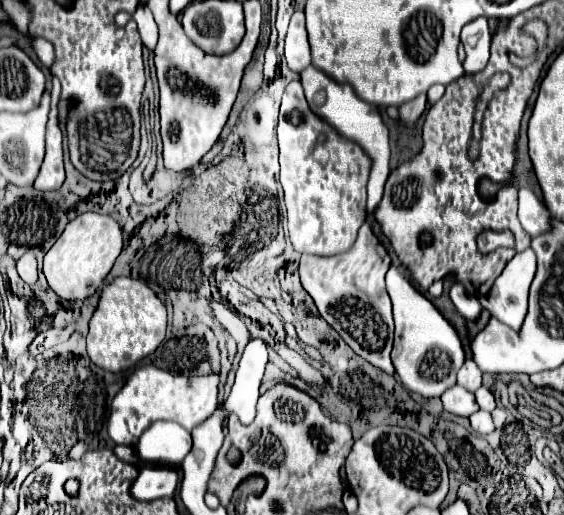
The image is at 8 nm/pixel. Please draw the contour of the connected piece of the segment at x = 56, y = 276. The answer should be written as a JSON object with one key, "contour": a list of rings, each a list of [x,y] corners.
{"contour":[[[85,212],[65,226],[59,240],[45,254],[43,274],[53,292],[63,300],[85,300],[91,292],[101,286],[103,278],[113,268],[113,262],[117,260],[121,248],[123,236],[119,224],[111,216]]]}

